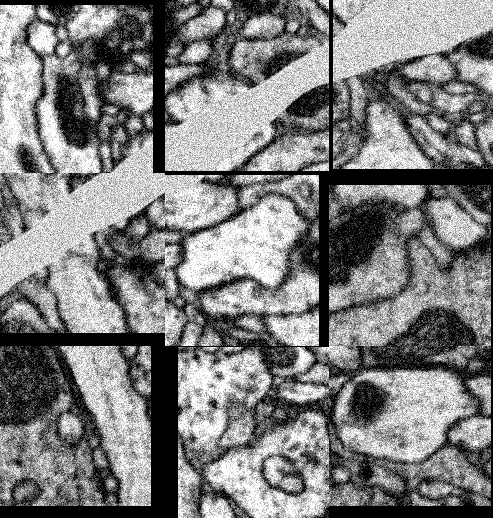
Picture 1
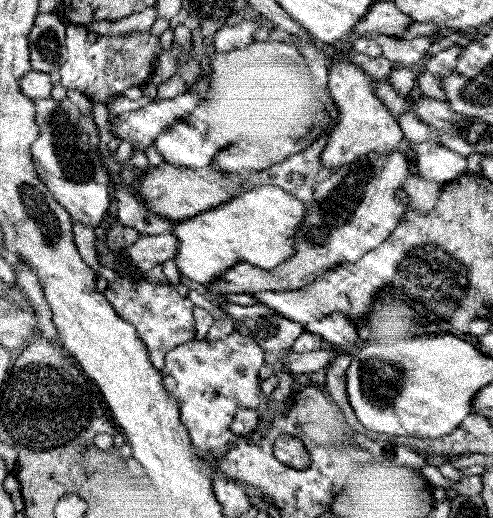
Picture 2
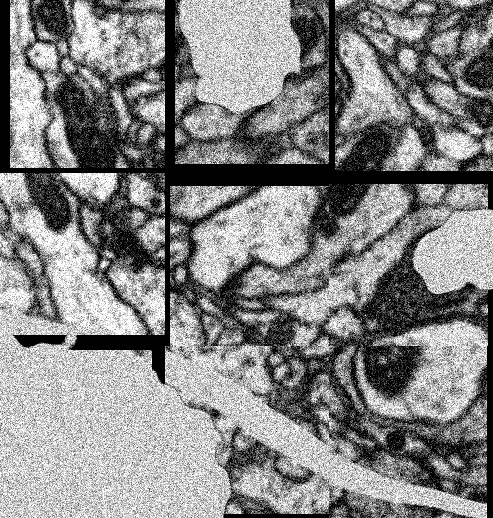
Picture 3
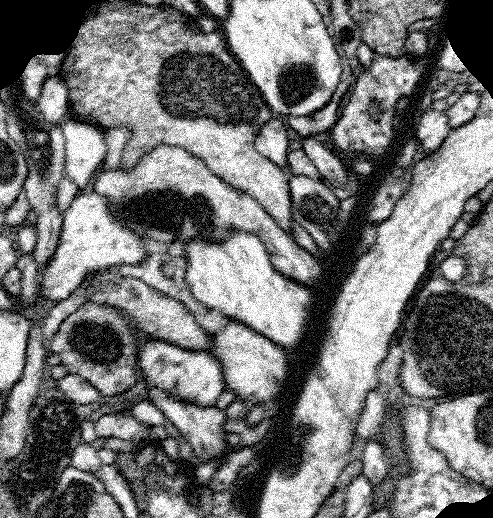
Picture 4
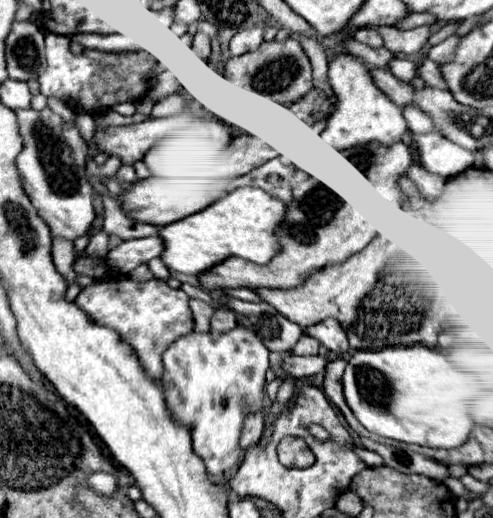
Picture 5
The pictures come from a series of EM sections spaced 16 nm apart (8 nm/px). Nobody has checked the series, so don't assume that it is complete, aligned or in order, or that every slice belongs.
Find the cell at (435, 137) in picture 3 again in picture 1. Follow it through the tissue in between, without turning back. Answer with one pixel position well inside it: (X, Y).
(454, 229)

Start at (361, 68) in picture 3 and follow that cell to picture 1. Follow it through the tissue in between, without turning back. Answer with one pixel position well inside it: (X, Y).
(390, 161)

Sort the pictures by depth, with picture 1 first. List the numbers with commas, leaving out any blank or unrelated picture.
1, 4, 5, 2, 3

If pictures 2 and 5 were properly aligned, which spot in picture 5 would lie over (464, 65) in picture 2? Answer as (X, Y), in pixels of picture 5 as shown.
(466, 54)

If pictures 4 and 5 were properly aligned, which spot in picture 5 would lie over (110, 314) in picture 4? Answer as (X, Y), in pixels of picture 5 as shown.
(291, 97)

